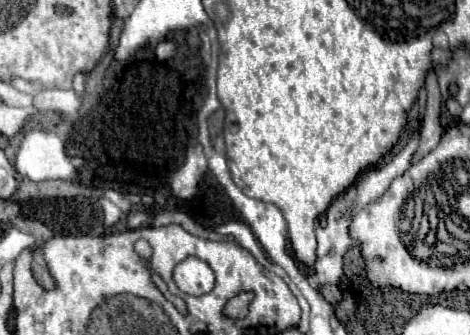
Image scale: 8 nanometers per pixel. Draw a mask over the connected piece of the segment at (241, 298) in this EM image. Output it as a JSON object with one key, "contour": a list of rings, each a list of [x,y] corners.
{"contour":[[[240,292],[238,296],[234,296],[226,302],[224,314],[228,318],[242,318],[246,312],[246,302],[250,302],[250,292]]]}

